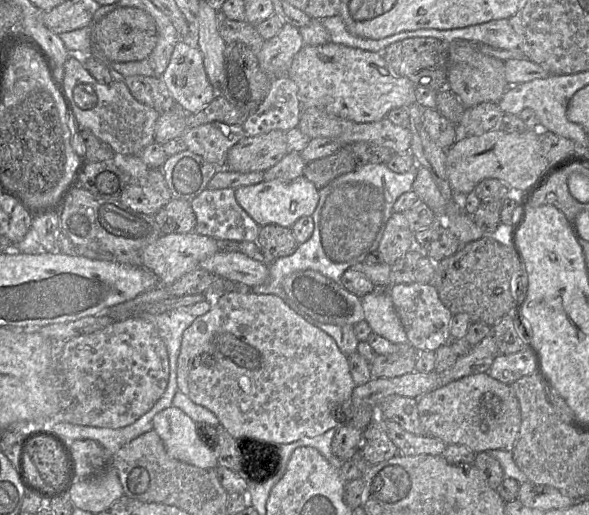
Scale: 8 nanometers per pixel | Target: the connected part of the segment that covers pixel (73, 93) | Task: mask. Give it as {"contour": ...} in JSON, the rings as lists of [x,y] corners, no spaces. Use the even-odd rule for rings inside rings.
{"contour":[[[70,55],[61,68],[64,72],[63,86],[76,120],[83,128],[109,144],[117,154],[138,155],[142,149],[154,142],[155,124],[160,114],[153,108],[139,102],[124,82],[113,80],[110,84],[99,83],[75,56]]]}

